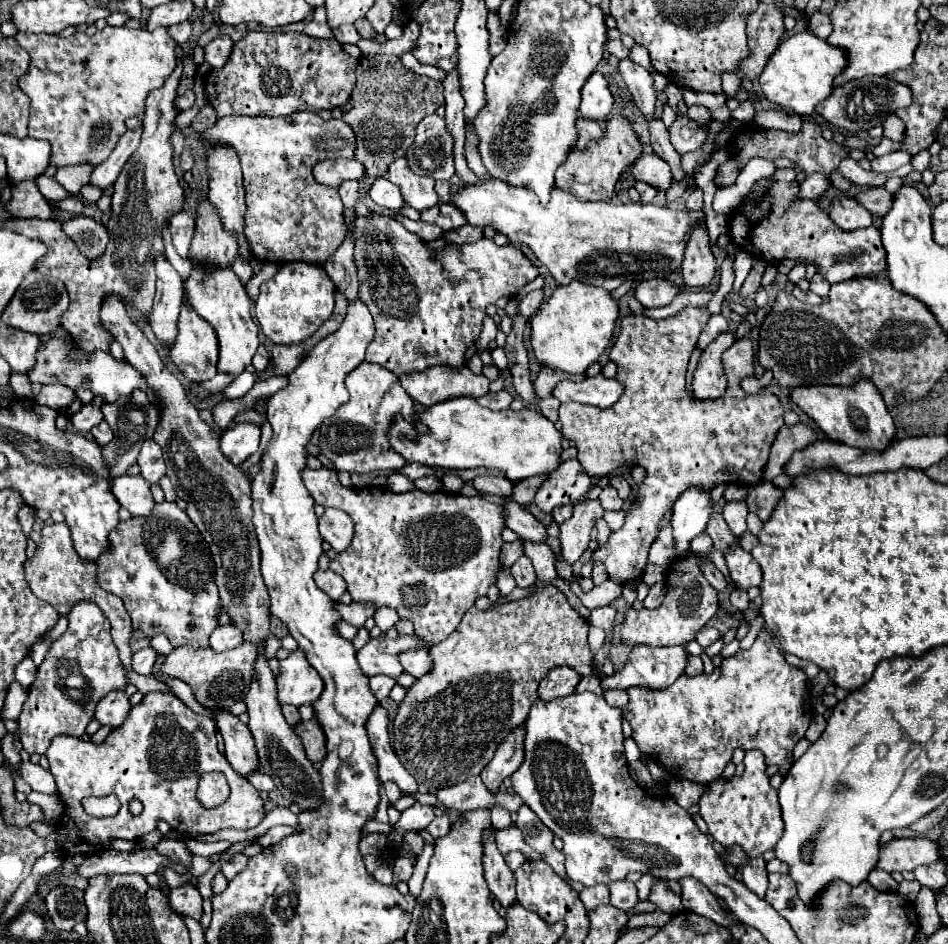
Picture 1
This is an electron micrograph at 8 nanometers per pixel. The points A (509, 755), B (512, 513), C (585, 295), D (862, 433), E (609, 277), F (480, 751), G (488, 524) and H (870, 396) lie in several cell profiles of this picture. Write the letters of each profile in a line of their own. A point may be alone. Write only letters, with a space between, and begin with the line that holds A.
A
B
C
D H
E
F
G

